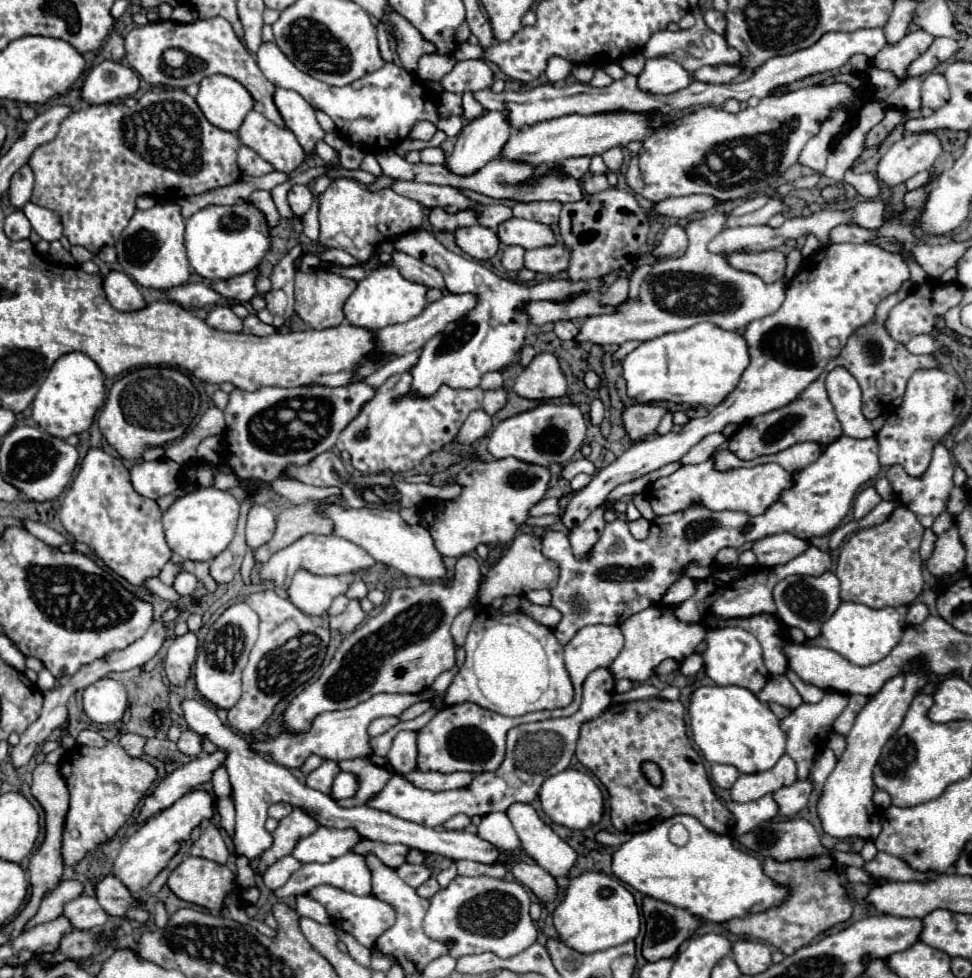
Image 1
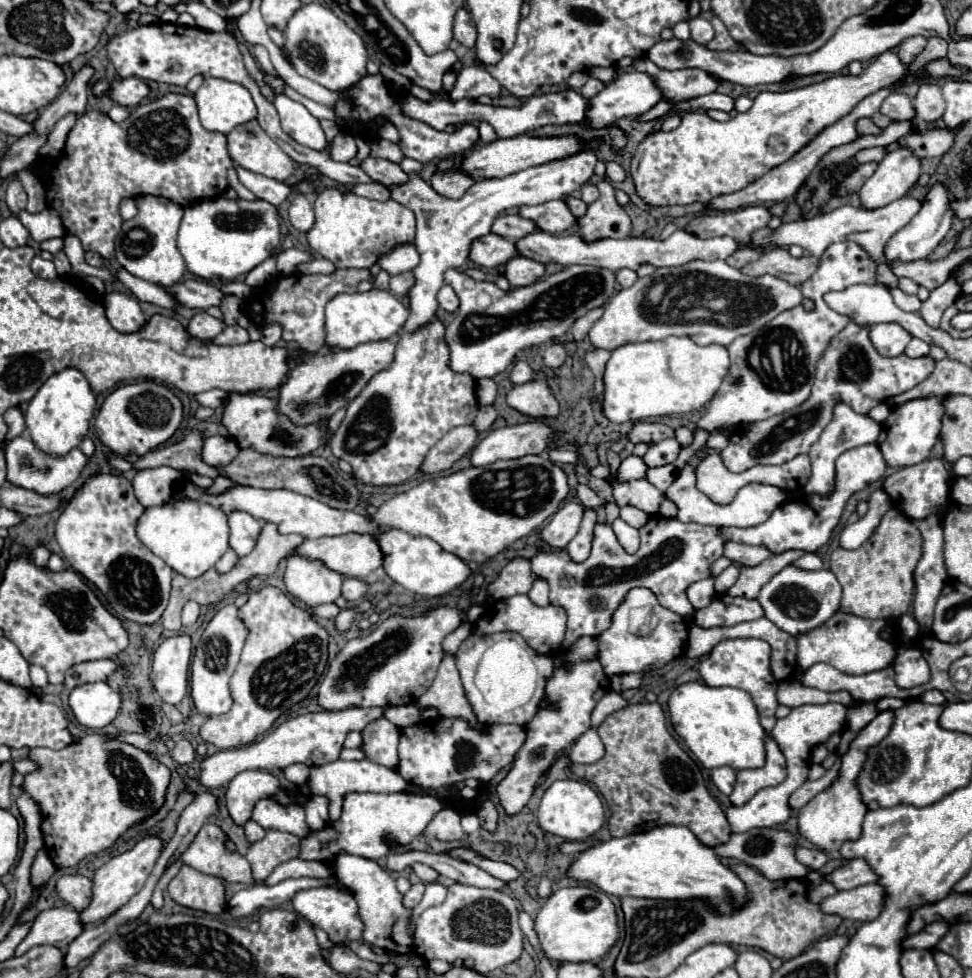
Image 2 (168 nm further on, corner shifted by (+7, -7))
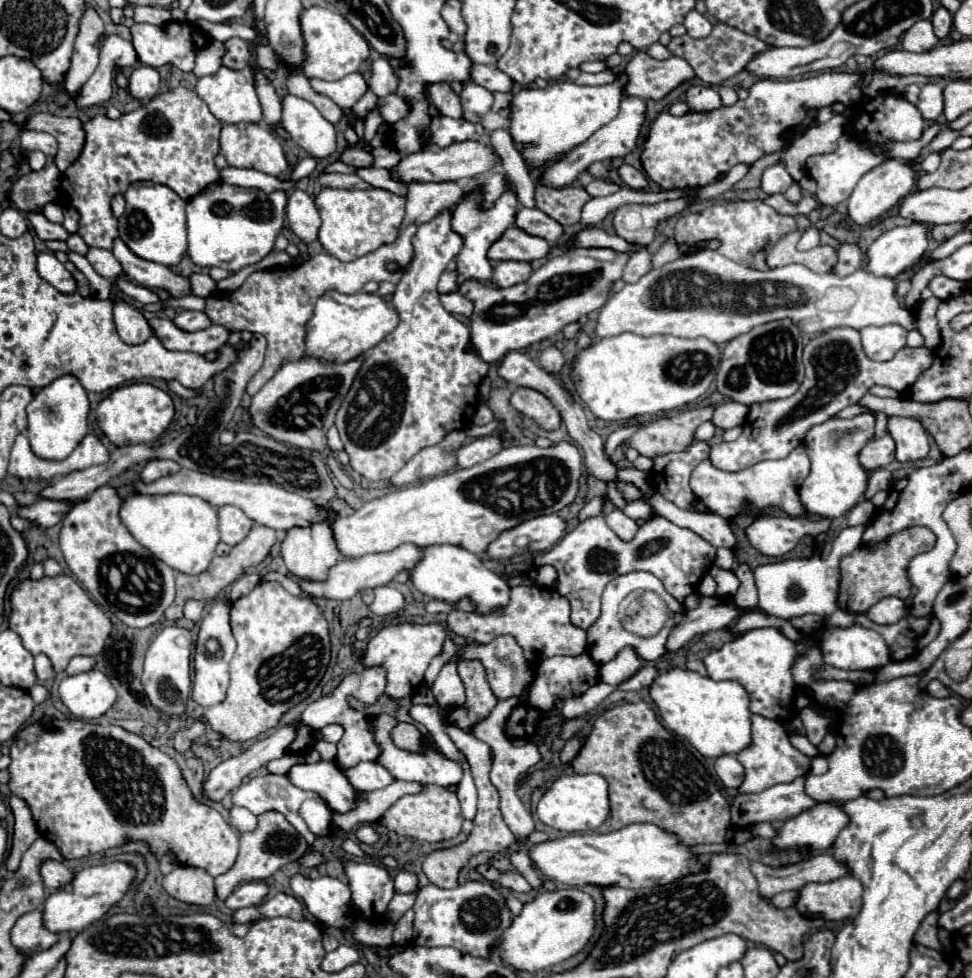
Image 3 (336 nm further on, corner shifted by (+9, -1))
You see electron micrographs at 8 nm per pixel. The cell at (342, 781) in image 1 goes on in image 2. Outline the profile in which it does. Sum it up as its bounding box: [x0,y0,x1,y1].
[306,795,328,831]

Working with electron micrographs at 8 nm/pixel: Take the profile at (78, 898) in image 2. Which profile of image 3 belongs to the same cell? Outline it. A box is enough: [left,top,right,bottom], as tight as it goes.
[40,859,74,889]

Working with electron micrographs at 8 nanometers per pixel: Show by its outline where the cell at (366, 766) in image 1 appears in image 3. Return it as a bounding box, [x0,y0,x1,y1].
[344,763,394,791]

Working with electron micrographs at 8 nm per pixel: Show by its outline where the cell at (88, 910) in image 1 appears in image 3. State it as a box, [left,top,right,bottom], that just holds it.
[12,911,60,955]

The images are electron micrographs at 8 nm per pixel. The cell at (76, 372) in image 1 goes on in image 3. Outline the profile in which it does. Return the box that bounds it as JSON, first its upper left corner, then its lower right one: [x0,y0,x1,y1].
[28,375,90,461]

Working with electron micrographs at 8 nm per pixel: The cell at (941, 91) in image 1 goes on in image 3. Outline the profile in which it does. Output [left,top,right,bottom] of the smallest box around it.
[918,83,944,121]

